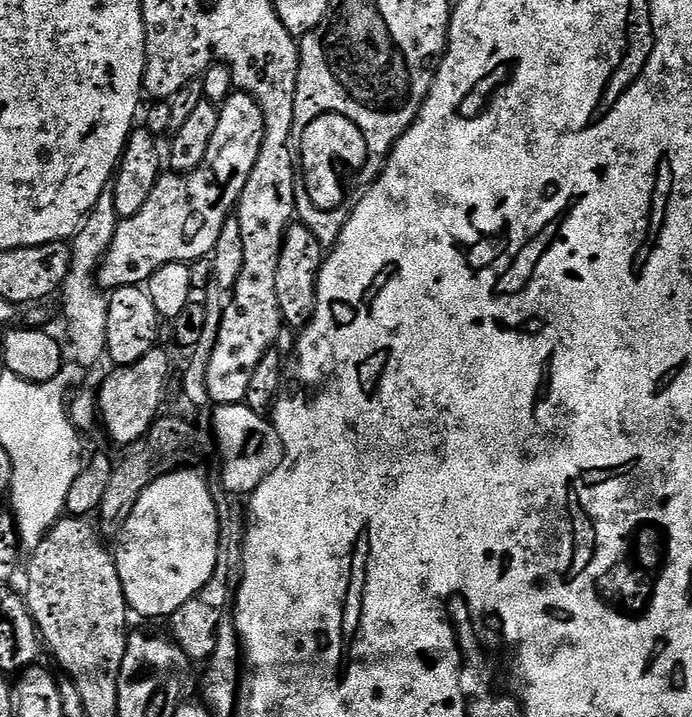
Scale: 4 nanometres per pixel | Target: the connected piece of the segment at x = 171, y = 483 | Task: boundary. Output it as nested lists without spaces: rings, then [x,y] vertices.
[[[185,466],[177,471],[159,476],[138,498],[126,526],[120,529],[118,543],[114,548],[118,578],[122,582],[124,597],[129,609],[140,616],[171,616],[179,610],[214,574],[220,556],[220,512],[216,500],[208,489],[208,484],[191,467]]]

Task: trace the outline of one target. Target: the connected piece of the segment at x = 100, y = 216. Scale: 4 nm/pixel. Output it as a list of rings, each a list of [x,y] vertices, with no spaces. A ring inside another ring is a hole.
[[[109,186],[102,192],[98,202],[95,203],[91,214],[81,224],[80,231],[76,235],[76,243],[78,242],[76,261],[73,261],[67,278],[64,280],[64,285],[60,291],[60,299],[62,298],[64,314],[68,320],[68,332],[70,334],[70,348],[68,344],[68,352],[82,366],[92,366],[100,358],[103,359],[107,349],[107,340],[105,338],[106,322],[108,321],[108,299],[107,295],[96,285],[96,273],[99,269],[99,264],[105,253],[108,252],[109,244],[113,241],[113,236],[116,233],[120,217],[117,214],[114,206],[114,192]]]

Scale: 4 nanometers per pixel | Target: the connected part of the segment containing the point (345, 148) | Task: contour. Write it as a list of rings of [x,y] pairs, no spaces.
[[[327,112],[326,114],[319,115],[310,122],[309,126],[301,129],[298,136],[298,154],[302,156],[300,161],[300,174],[302,177],[302,188],[305,197],[318,206],[323,212],[332,212],[341,209],[344,205],[343,202],[346,198],[346,190],[342,180],[342,170],[352,170],[354,172],[362,169],[365,165],[369,165],[368,147],[366,146],[365,136],[358,129],[357,124],[345,115],[334,114]]]

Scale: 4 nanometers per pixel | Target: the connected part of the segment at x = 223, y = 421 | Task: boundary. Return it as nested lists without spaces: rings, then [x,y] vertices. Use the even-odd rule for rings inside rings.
[[[217,404],[212,412],[212,432],[220,451],[220,480],[228,492],[251,494],[272,473],[282,455],[276,427],[267,415],[259,416],[243,404]]]

